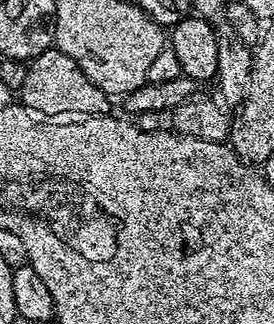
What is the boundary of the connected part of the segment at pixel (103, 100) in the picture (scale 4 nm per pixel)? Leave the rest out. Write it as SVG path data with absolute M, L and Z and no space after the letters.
M56 46L44 50L36 59L27 63L28 78L24 78L24 86L20 93L23 108L43 118L85 118L87 116L105 116L111 111L111 97L106 95L100 86L96 86L76 66L68 54L64 54Z

